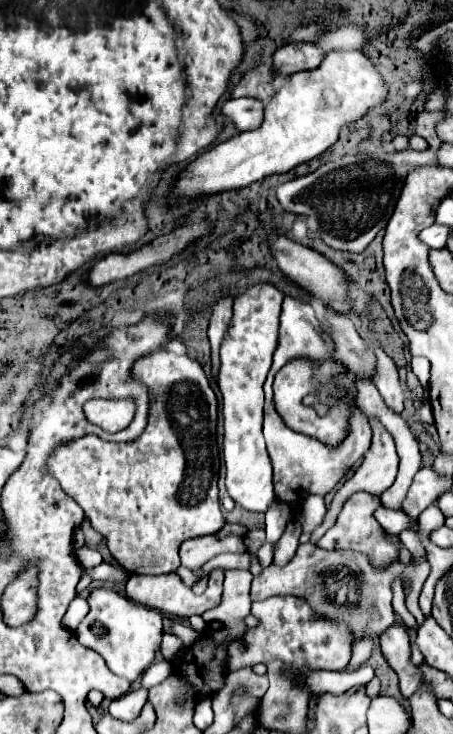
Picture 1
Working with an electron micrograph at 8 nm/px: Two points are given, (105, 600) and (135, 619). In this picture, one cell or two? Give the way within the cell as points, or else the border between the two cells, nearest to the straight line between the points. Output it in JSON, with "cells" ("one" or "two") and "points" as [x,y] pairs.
{"cells":"one","points":[[120,609]]}

